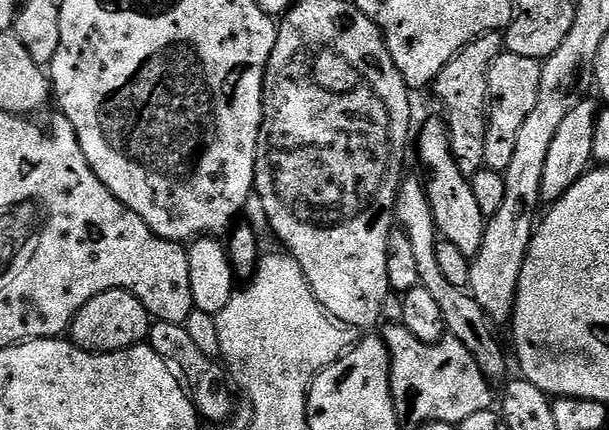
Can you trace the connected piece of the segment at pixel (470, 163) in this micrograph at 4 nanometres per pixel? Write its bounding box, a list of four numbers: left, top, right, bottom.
[433,32,505,178]

